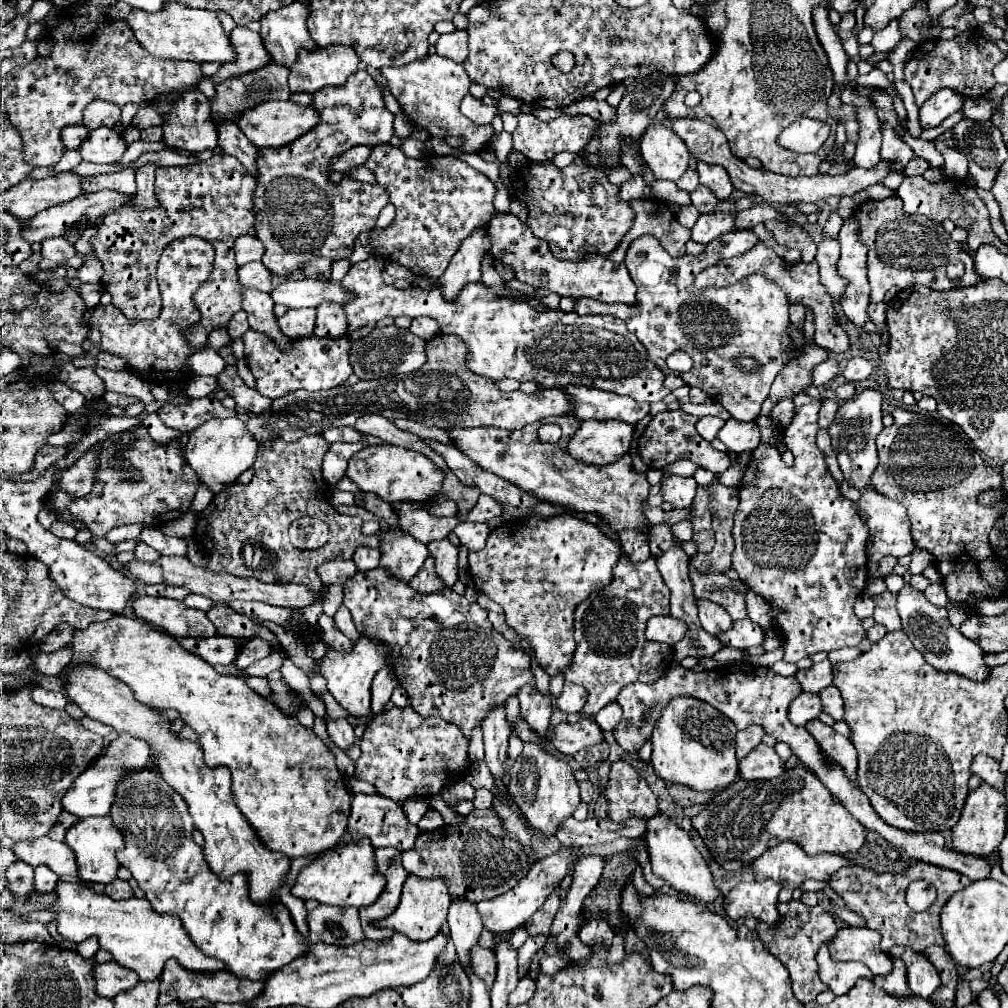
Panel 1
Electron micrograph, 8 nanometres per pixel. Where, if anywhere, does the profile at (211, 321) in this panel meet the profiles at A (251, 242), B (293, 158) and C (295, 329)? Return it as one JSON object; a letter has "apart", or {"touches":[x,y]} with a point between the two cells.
{"A":{"touches":[234,249]},"B":{"touches":[251,201]},"C":"apart"}

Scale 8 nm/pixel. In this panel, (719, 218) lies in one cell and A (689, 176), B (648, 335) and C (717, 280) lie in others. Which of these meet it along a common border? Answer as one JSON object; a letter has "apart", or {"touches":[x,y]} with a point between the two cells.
{"A":"apart","B":{"touches":[720,235]},"C":"apart"}

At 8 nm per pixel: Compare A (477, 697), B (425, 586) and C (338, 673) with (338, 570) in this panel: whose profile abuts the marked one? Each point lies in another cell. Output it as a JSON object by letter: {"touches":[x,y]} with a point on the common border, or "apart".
{"A":{"touches":[349,578]},"B":"apart","C":"apart"}

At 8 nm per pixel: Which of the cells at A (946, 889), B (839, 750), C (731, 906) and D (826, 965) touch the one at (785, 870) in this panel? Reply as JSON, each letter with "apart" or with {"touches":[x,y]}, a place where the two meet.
{"A":{"touches":[838,870]},"B":"apart","C":{"touches":[774,882]},"D":"apart"}

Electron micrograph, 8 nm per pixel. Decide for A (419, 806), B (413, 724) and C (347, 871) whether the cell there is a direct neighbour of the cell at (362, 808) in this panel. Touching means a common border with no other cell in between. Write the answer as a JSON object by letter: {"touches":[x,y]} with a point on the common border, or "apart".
{"A":{"touches":[406,816]},"B":{"touches":[389,797]},"C":{"touches":[360,838]}}

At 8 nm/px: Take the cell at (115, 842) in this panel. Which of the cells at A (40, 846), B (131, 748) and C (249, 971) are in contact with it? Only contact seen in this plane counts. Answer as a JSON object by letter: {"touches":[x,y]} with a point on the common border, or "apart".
{"A":{"touches":[74,856]},"B":{"touches":[93,816]},"C":{"touches":[120,834]}}

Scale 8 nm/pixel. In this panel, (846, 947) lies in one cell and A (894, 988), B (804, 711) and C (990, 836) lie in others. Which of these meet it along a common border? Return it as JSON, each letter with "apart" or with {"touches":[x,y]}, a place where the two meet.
{"A":{"touches":[888,973]},"B":"apart","C":"apart"}

